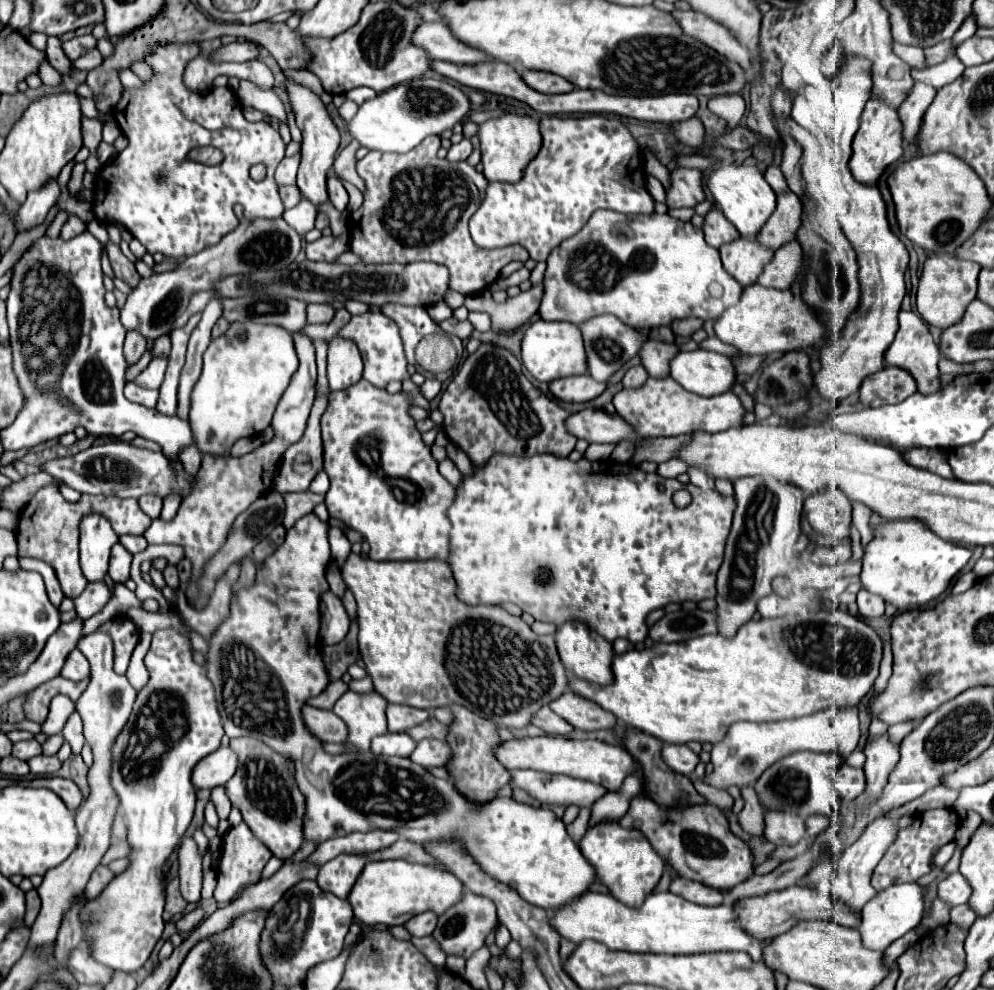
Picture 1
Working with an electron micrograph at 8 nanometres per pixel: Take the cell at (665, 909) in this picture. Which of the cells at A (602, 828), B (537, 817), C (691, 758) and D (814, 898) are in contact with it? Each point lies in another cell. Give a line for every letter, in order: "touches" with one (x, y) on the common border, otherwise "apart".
A: touches (631, 905)
B: touches (569, 903)
C: apart
D: touches (742, 928)

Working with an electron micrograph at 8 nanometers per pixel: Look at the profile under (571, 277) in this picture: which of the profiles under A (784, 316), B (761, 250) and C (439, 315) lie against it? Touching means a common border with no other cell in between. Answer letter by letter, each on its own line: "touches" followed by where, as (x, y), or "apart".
A: touches (731, 305)
B: touches (727, 271)
C: apart

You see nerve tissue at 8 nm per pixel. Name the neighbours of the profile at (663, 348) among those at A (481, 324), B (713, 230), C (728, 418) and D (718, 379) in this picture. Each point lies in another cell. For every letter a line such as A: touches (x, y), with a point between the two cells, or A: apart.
A: apart
B: apart
C: touches (659, 377)
D: touches (669, 361)

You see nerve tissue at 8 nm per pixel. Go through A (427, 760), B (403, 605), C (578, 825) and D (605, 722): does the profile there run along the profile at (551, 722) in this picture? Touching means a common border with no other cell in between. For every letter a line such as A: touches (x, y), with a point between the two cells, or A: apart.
A: apart
B: touches (536, 711)
C: apart
D: touches (560, 716)

